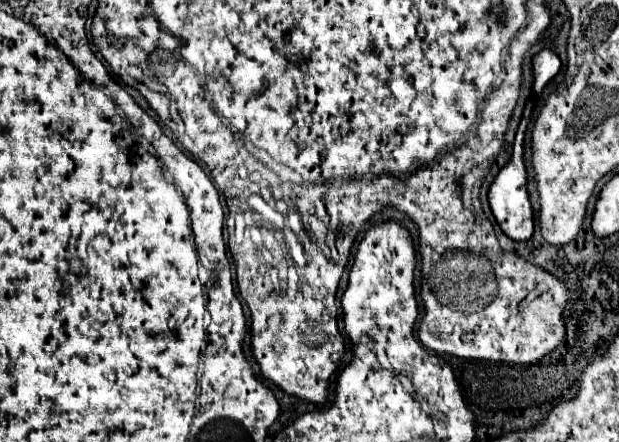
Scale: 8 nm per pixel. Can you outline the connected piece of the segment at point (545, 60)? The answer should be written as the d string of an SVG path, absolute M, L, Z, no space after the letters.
M544 49L534 57L534 91L538 95L558 75L560 67L562 67L562 63L560 63L558 55L552 53L550 49Z

